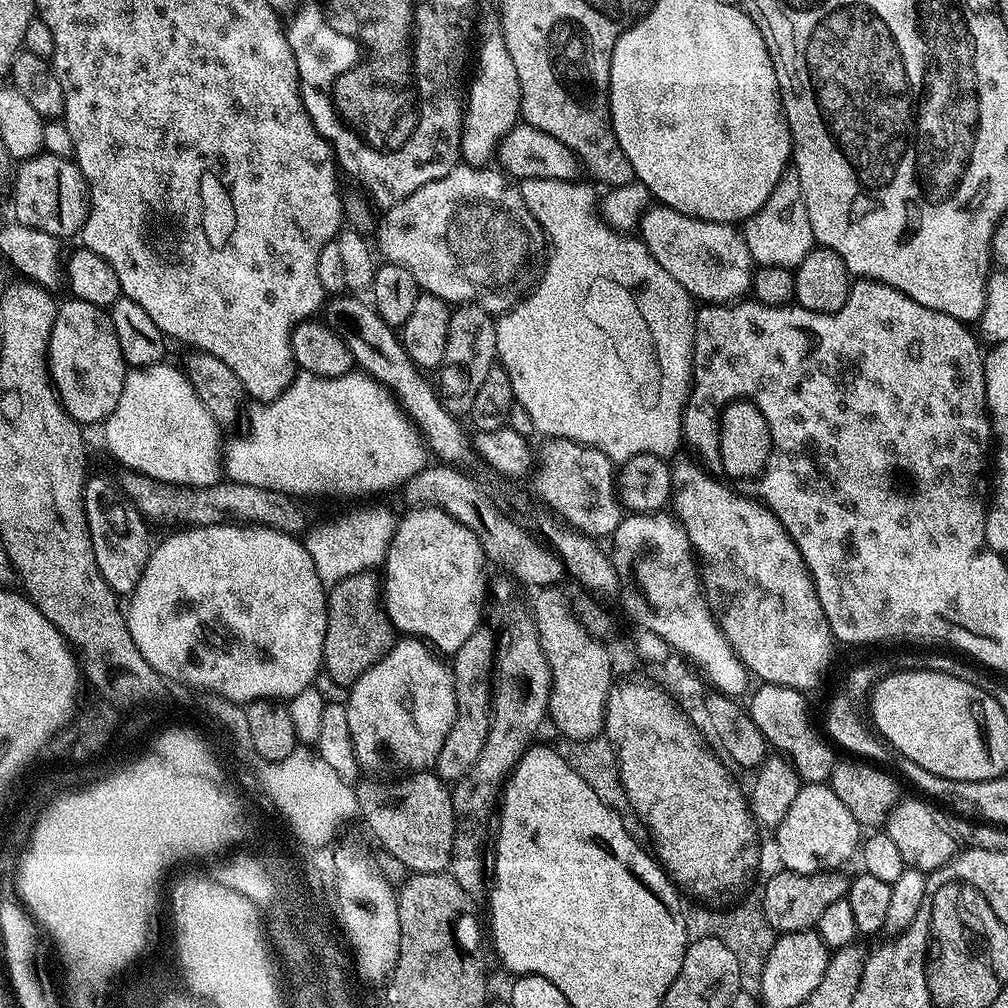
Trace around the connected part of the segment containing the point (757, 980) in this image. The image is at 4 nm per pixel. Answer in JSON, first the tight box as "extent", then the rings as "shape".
{"extent":[680,880,778,997],"shape":[[[758,880],[747,889],[738,903],[727,910],[720,908],[713,910],[711,907],[700,905],[688,898],[681,899],[680,902],[680,913],[689,941],[714,937],[718,938],[724,946],[729,947],[734,958],[737,959],[740,991],[755,997],[761,990],[762,970],[778,935],[766,918],[765,896],[764,883]]]}

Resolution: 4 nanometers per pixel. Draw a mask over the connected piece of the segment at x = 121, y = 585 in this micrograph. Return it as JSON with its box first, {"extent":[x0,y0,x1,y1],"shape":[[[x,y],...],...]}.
{"extent":[84,476,154,594],"shape":[[[98,476],[93,480],[91,477],[85,483],[84,513],[90,530],[90,542],[94,546],[94,558],[102,578],[106,578],[113,592],[130,594],[138,586],[142,570],[146,570],[146,562],[154,547],[153,541],[148,541],[149,525],[140,511],[121,495],[117,485],[115,488]]]}

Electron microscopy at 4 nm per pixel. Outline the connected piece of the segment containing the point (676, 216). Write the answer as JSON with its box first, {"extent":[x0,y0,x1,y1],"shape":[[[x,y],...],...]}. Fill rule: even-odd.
{"extent":[638,204,754,304],"shape":[[[656,204],[640,220],[638,234],[655,261],[682,283],[693,299],[702,299],[706,304],[727,304],[749,293],[754,261],[743,233],[733,225],[690,218],[672,207]]]}

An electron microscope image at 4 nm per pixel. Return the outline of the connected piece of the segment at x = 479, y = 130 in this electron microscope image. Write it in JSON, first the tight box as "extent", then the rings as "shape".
{"extent":[460,34,520,166],"shape":[[[496,34],[493,40],[481,46],[480,73],[473,84],[471,81],[466,92],[464,129],[460,131],[461,161],[473,166],[487,165],[493,159],[500,139],[516,127],[520,119],[518,70],[514,70],[514,62],[510,58],[510,50],[506,50],[503,35]]]}

